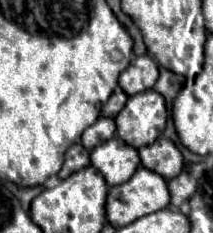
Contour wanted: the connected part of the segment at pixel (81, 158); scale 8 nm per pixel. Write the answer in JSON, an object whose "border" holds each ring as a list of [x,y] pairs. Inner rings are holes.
{"border":[[[71,145],[65,153],[65,163],[63,163],[63,169],[59,171],[59,179],[69,177],[71,173],[87,167],[89,163],[91,163],[89,161],[89,151],[83,145]]]}

